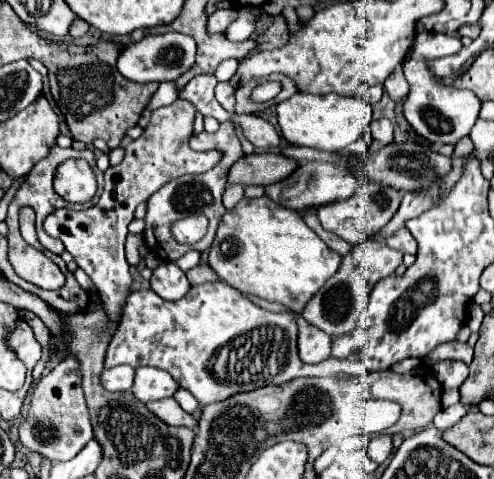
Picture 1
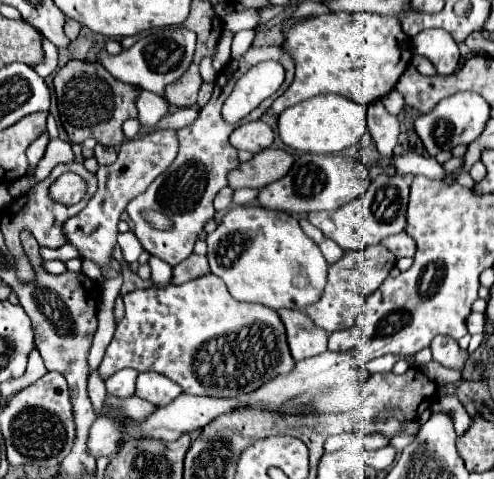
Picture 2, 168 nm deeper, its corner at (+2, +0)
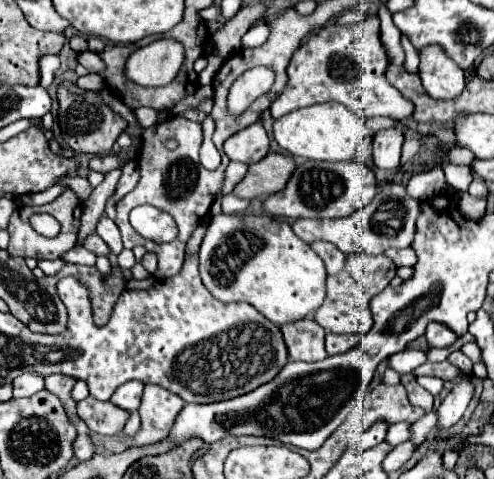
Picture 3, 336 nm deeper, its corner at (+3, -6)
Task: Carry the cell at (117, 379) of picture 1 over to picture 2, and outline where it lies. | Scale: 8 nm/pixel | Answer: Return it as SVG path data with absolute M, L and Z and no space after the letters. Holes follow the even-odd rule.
M135 369L117 371L115 375L111 375L105 381L107 393L115 395L115 397L131 397L131 395L135 395L135 379L137 379L137 371Z

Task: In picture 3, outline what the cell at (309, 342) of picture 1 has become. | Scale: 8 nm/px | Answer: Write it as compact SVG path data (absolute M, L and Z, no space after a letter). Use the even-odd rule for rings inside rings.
M300 319L294 323L284 323L282 335L292 361L320 361L328 353L324 349L324 329L312 319Z

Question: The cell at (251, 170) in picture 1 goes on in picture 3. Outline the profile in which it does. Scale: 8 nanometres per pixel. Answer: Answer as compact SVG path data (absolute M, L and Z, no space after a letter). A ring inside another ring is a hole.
M268 153L262 161L248 167L244 179L234 187L234 195L242 199L266 197L278 193L294 171L294 159L280 153Z

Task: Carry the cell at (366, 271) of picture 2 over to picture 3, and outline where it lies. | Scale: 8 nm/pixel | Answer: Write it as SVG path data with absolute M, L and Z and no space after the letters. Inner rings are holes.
M348 255L346 265L340 273L328 277L326 281L326 299L322 307L314 313L314 321L322 325L328 333L360 333L364 335L372 327L370 299L380 293L392 277L396 275L396 265L386 257L368 257L368 255Z

